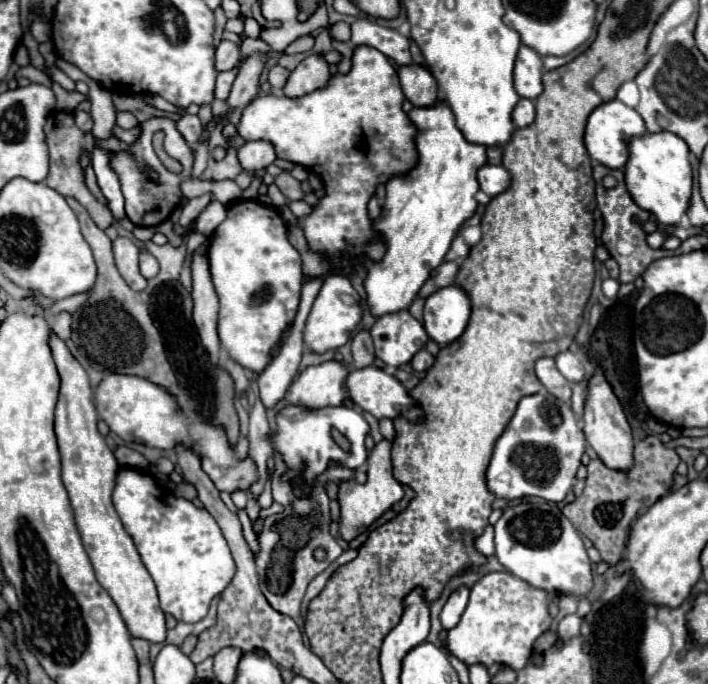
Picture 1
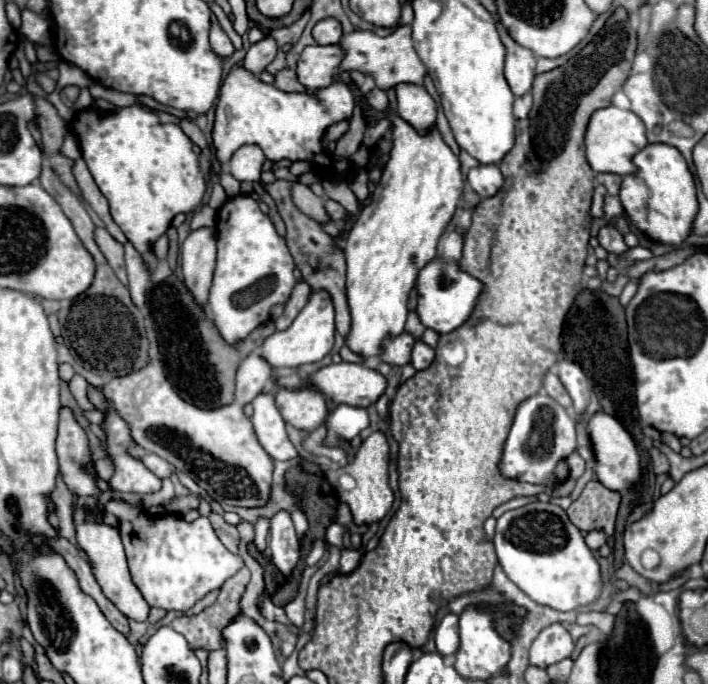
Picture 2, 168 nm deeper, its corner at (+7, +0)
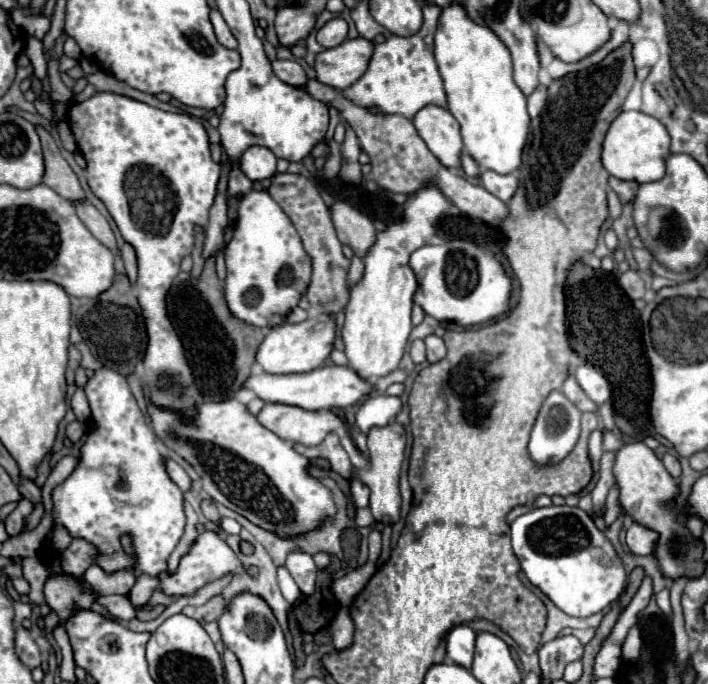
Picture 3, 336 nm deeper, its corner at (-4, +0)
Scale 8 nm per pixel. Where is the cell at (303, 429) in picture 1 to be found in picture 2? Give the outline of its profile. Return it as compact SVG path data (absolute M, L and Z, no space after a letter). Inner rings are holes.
M339 405L335 411L331 411L325 419L327 435L323 445L327 447L337 447L341 441L351 441L357 437L363 429L369 427L369 417L367 411L361 407L349 407L349 405Z

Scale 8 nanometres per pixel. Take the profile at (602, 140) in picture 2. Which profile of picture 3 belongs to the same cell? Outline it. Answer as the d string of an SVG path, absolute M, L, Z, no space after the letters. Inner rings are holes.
M624 111L612 121L602 149L602 163L612 177L636 183L650 183L662 179L664 163L668 157L670 157L670 135L658 119L640 111Z

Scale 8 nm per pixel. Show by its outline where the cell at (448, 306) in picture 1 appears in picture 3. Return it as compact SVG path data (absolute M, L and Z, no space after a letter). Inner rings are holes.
M452 239L448 245L424 245L410 255L408 265L418 281L414 303L440 323L474 327L488 323L510 309L512 279L498 259L480 251L468 239Z

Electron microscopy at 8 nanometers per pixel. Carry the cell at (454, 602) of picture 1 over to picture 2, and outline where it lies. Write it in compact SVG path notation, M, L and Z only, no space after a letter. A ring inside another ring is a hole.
M447 613L435 629L435 645L437 651L445 657L453 655L459 647L459 617L455 613Z

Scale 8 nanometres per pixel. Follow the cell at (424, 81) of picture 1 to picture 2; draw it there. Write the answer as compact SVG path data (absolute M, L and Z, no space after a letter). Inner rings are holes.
M399 83L395 91L397 91L397 113L407 123L411 123L421 133L425 133L429 127L435 125L437 105L423 85Z

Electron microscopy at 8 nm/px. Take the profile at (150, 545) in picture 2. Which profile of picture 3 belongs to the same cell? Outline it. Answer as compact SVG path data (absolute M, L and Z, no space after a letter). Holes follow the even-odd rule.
M204 531L200 533L198 541L190 547L190 553L186 557L182 557L180 567L174 575L162 573L160 575L160 589L168 595L192 595L196 593L200 587L204 587L208 581L214 581L226 573L238 573L240 571L240 563L234 555L234 551L224 543L224 539L220 539L216 533L212 531Z

